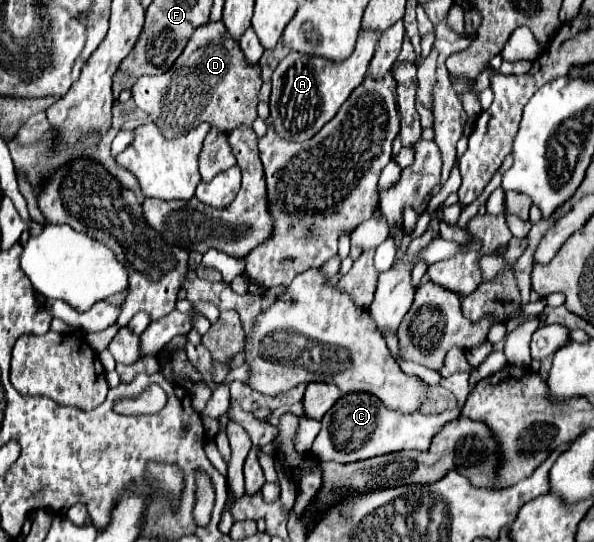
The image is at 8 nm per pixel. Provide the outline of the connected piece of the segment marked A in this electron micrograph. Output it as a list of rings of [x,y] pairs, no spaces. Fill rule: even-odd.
[[[362,30],[356,42],[356,50],[344,62],[330,62],[324,58],[290,52],[272,74],[272,94],[270,94],[270,118],[268,124],[280,134],[282,140],[308,140],[312,138],[350,96],[354,88],[364,82],[368,62],[372,60],[376,42],[380,34],[372,30]]]

